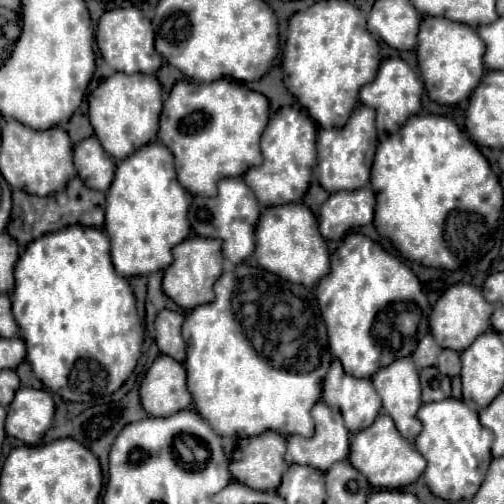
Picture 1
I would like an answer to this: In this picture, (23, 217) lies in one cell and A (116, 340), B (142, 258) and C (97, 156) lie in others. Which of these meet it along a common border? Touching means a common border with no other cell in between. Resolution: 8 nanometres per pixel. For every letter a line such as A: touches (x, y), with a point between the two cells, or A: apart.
A: touches (61, 229)
B: touches (105, 208)
C: touches (86, 184)

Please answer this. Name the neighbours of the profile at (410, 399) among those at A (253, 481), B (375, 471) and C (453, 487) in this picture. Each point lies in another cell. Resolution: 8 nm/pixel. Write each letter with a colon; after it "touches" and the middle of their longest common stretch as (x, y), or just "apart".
A: apart
B: touches (396, 426)
C: touches (419, 420)

